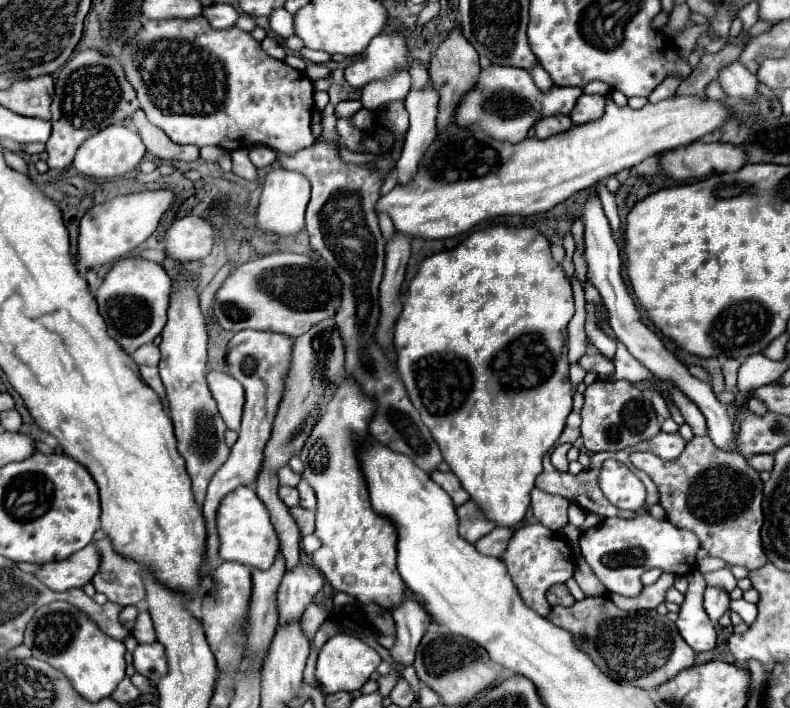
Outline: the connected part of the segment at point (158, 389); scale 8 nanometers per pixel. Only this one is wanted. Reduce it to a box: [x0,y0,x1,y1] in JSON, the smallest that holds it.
[139,365,167,409]

